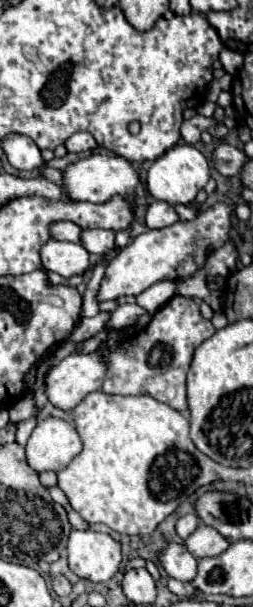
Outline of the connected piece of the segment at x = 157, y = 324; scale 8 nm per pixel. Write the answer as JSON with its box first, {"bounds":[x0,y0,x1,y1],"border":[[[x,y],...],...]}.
{"bounds":[101,296,213,412],"border":[[[173,296],[165,306],[153,314],[151,322],[135,336],[119,340],[113,352],[107,352],[107,376],[101,386],[105,394],[147,394],[159,402],[169,404],[179,412],[187,412],[185,374],[189,370],[195,348],[213,336],[213,324],[201,316],[193,298]]]}

